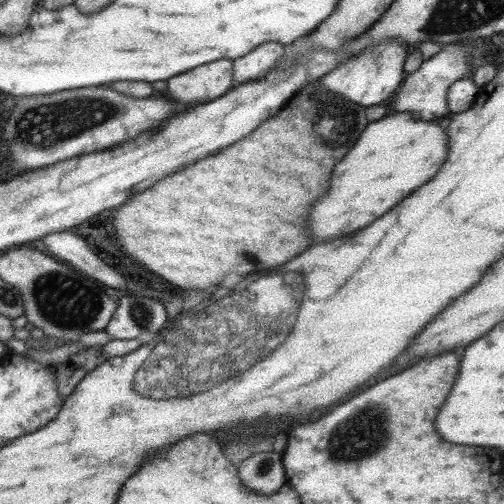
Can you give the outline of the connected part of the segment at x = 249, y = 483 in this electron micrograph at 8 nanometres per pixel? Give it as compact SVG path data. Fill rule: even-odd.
M259 452L243 459L238 467L238 476L249 490L263 496L276 493L286 482L281 454Z

